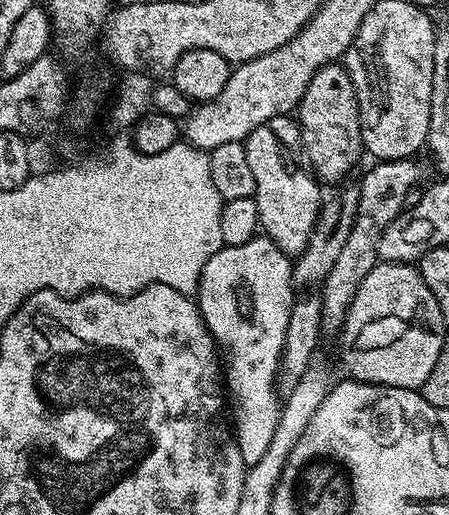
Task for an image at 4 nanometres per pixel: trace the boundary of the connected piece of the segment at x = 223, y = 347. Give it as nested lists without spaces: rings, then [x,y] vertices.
[[[257,236],[251,238],[250,240],[246,240],[246,244],[238,244],[237,246],[225,246],[223,250],[218,251],[214,256],[210,256],[210,260],[206,260],[206,268],[202,268],[202,276],[200,277],[200,289],[198,291],[198,305],[200,308],[200,314],[204,318],[204,323],[208,326],[208,330],[212,333],[212,340],[216,343],[219,353],[222,355],[222,382],[226,387],[227,397],[230,399],[230,418],[231,418],[231,410],[232,410],[232,418],[236,421],[236,430],[234,426],[234,441],[236,447],[240,449],[242,452],[242,460],[244,461],[245,467],[251,467],[258,464],[258,460],[262,458],[262,456],[266,456],[266,452],[270,449],[273,449],[274,443],[272,441],[276,438],[276,429],[280,426],[280,408],[282,409],[282,398],[279,394],[276,395],[276,390],[278,391],[278,375],[280,373],[280,357],[282,356],[282,352],[284,351],[284,341],[286,340],[286,324],[290,321],[290,312],[292,311],[292,303],[294,301],[294,287],[292,284],[292,268],[293,263],[290,261],[289,255],[286,255],[280,251],[267,236]]]

